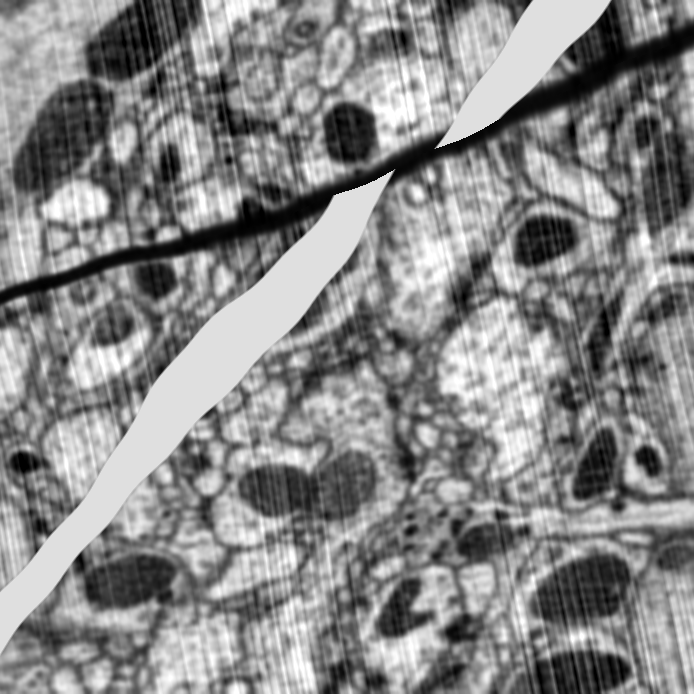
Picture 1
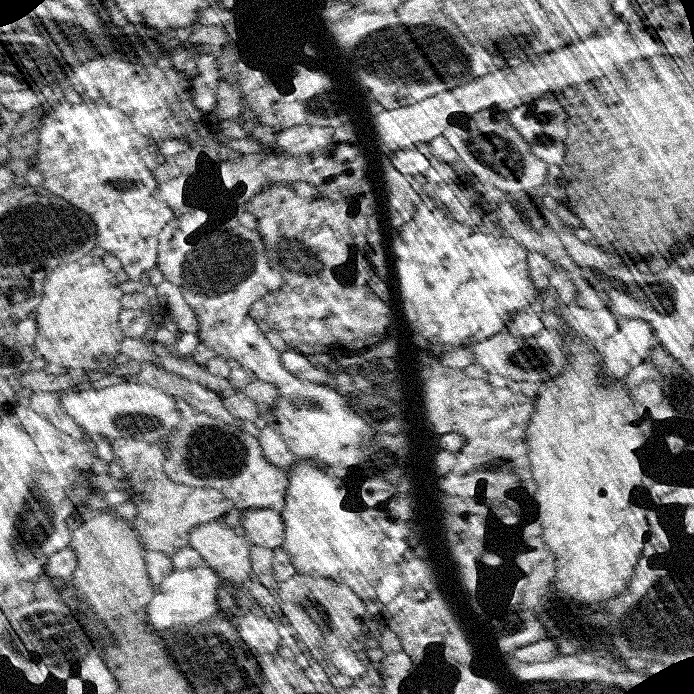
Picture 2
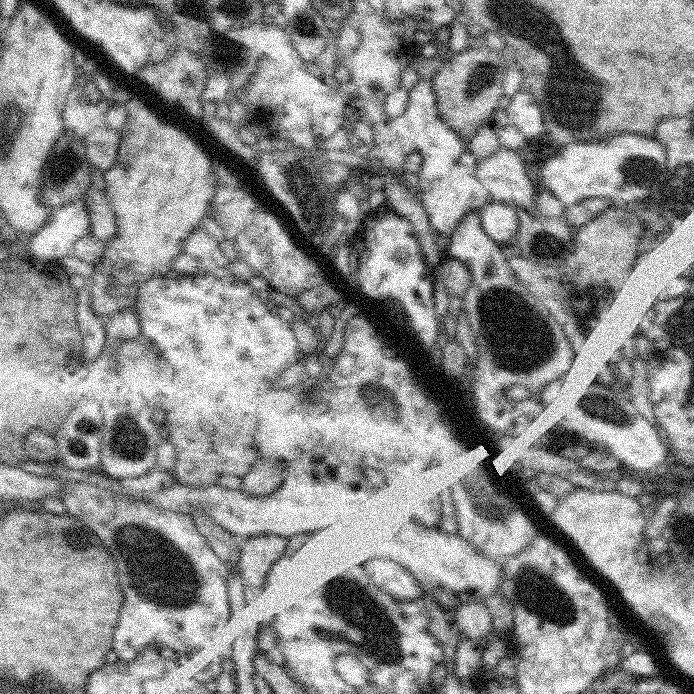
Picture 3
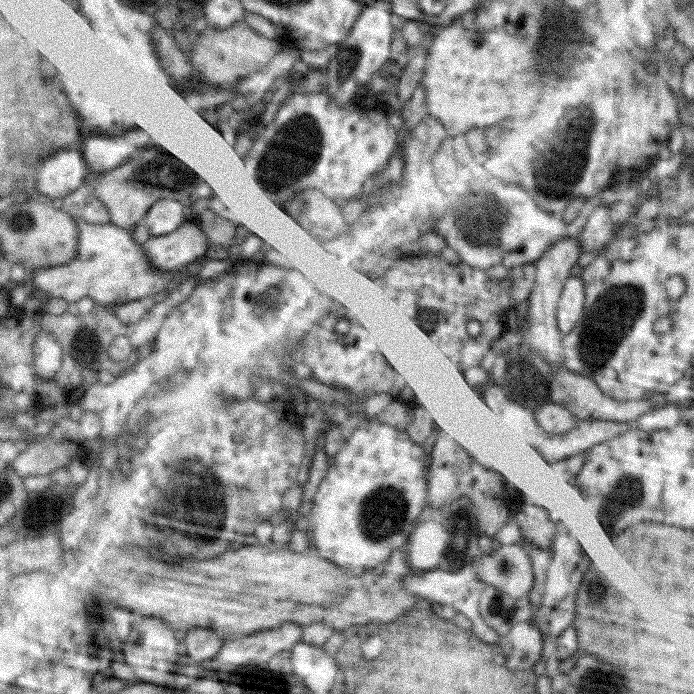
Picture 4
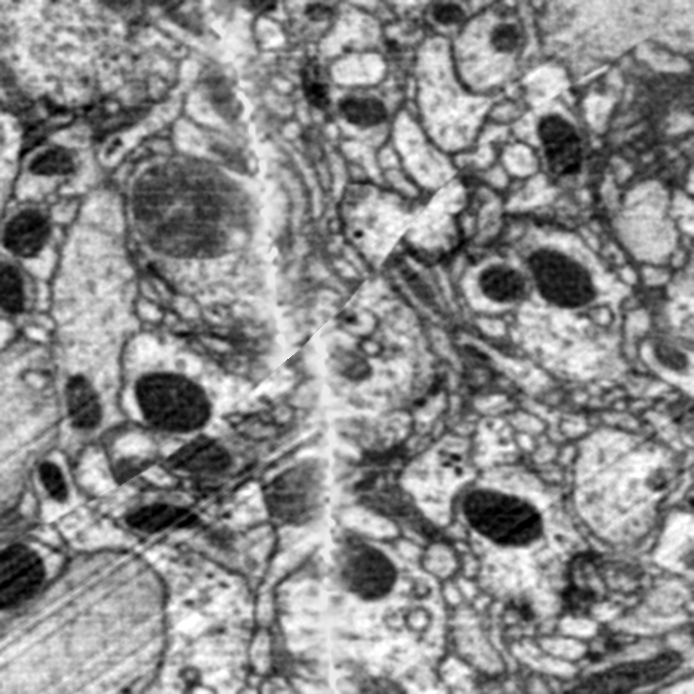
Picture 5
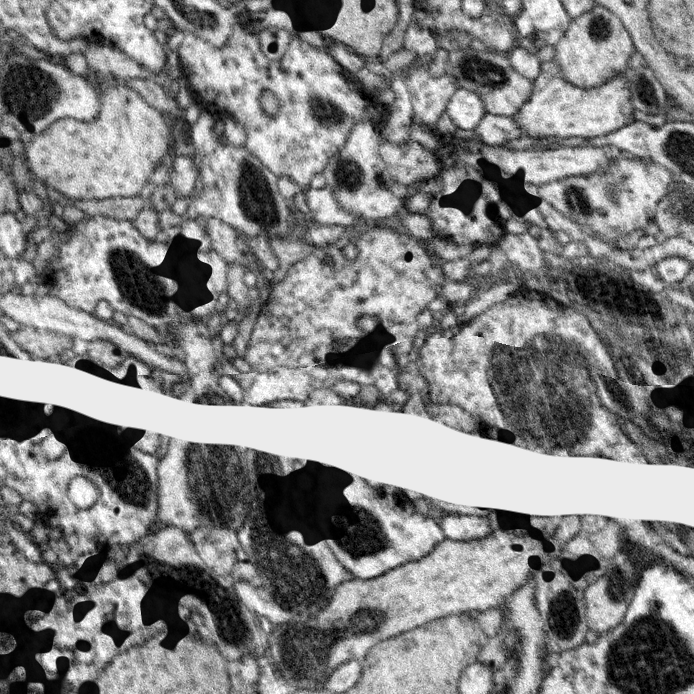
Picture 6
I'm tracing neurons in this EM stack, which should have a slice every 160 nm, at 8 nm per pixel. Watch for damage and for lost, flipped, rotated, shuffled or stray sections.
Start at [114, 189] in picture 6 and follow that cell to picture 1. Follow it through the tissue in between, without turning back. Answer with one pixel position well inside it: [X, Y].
[84, 455]

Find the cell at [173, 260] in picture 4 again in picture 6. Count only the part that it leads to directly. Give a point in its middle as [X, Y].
[536, 167]

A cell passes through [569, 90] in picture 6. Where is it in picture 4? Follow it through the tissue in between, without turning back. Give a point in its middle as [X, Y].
[110, 266]

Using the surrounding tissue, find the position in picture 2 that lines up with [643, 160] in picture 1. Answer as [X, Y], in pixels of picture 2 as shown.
[676, 384]

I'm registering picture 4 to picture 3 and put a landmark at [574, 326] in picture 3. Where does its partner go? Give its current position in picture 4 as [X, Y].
[275, 108]

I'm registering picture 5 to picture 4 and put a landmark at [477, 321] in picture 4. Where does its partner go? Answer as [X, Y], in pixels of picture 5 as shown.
[359, 433]

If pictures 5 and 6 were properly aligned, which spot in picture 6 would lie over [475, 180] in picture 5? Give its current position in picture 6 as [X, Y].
[456, 158]

